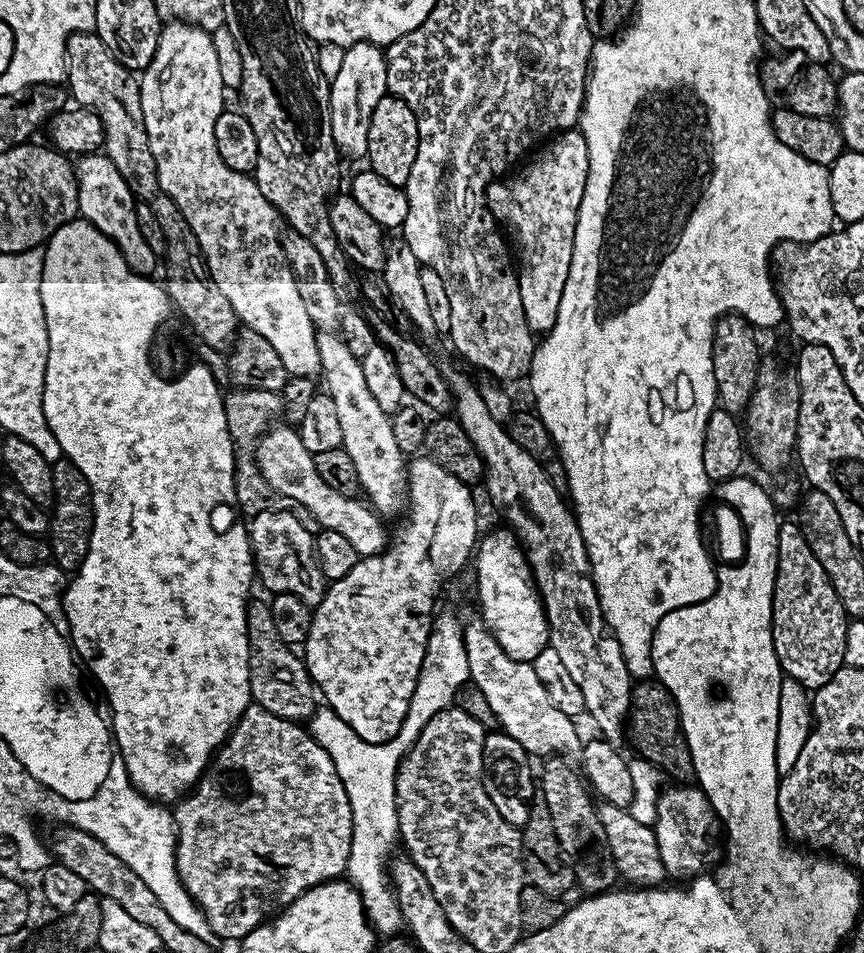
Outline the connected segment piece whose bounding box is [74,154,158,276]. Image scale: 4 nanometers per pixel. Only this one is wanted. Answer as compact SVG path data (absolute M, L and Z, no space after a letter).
M84 154L75 161L76 185L78 186L79 215L88 223L94 225L106 238L118 246L122 258L139 276L152 276L155 268L158 268L158 254L150 250L150 242L146 242L142 230L138 230L138 218L136 217L136 205L138 203L133 196L126 178L118 174L118 166L110 162L110 158L103 154Z

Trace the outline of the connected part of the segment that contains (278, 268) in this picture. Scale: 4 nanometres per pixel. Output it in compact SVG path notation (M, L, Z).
M165 23L160 30L158 50L154 50L154 58L150 58L150 66L146 66L144 71L139 73L138 79L140 81L140 93L142 94L142 118L146 122L146 138L150 142L150 154L154 154L154 166L158 170L158 182L165 194L178 206L178 210L182 210L182 218L186 218L190 230L194 230L194 238L198 238L200 252L204 256L206 266L210 270L218 290L222 290L223 296L230 301L230 306L234 310L237 321L244 328L254 330L262 338L266 338L266 342L270 342L270 346L274 346L274 350L278 354L278 358L282 360L289 376L319 377L320 359L318 358L318 342L316 341L317 330L310 322L310 314L306 314L302 294L298 294L298 282L290 270L290 262L284 253L282 231L280 232L282 217L276 211L274 205L266 202L266 194L262 194L262 190L258 190L255 179L249 173L230 170L230 166L226 166L226 162L222 162L222 154L218 154L218 142L214 142L214 125L218 123L218 114L226 111L226 104L224 104L226 89L222 82L222 73L218 70L218 57L214 50L212 33L196 24Z

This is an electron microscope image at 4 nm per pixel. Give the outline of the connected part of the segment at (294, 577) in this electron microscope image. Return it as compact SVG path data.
M269 510L251 517L248 538L252 541L254 572L269 588L269 593L285 592L302 598L302 602L317 605L326 591L326 579L316 561L313 533L292 512Z

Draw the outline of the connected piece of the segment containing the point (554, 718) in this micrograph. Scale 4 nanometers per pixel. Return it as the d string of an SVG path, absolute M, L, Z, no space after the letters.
M473 618L464 624L464 645L469 681L486 694L486 702L490 702L490 710L494 710L496 715L496 724L510 734L514 742L521 744L529 757L547 758L572 751L575 753L581 747L582 739L576 733L577 721L562 714L562 710L550 702L546 686L538 682L538 674L534 674L529 661L515 660L504 653L483 620Z

